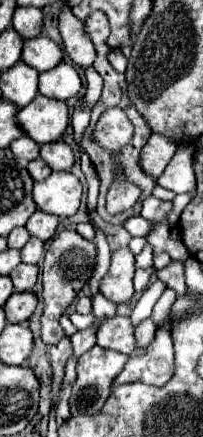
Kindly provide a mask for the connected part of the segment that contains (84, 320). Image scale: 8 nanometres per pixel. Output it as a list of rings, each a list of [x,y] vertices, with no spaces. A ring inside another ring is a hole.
[[[71,312],[71,314],[69,314],[69,320],[75,324],[75,328],[77,328],[77,330],[85,330],[85,328],[93,326],[93,322],[95,322],[95,316],[93,316],[93,314],[81,316],[79,312]]]

